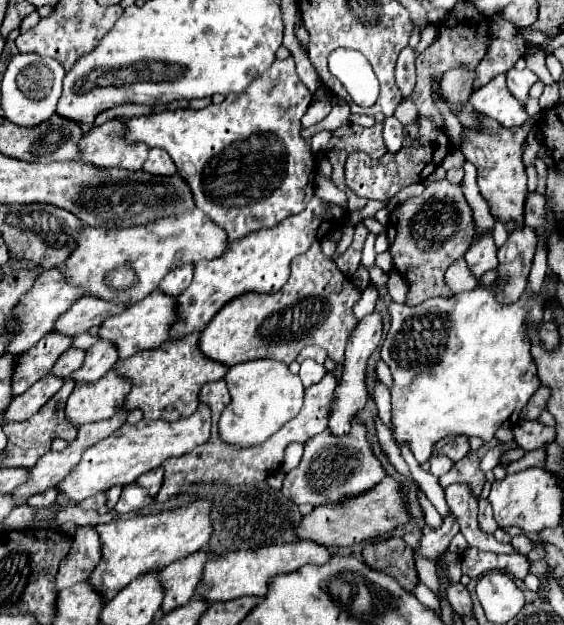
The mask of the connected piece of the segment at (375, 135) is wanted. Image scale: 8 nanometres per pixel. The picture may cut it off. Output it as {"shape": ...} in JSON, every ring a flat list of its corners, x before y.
{"shape":[[375,123,369,129,359,127,359,125,345,125,345,127,339,127,339,129,333,131,331,151,327,153,327,159,333,165,331,181,343,193,347,193,347,197,349,197,349,209,351,211,357,211,357,207,355,207,355,193,345,185,345,177,343,177,345,175,345,169,343,169,345,167,345,159,353,151,365,151,373,159,383,157,385,151,387,151,387,147,383,143,381,131,383,131,383,123]]}

